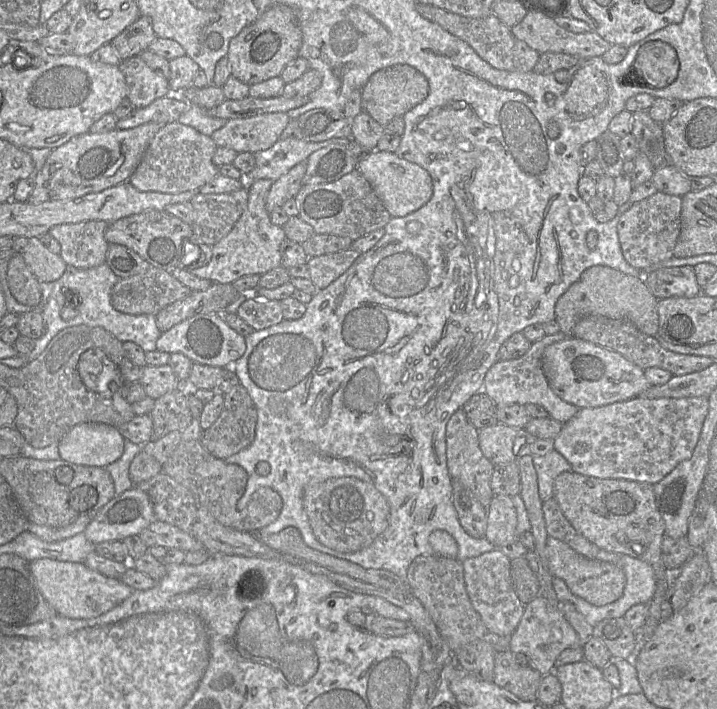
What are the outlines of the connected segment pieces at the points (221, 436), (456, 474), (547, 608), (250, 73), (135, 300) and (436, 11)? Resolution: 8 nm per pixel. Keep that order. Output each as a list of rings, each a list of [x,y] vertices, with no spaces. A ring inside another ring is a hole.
[[[241,384],[224,394],[224,408],[212,426],[203,430],[200,441],[215,457],[226,459],[248,447],[255,438],[258,413],[254,401]]]
[[[458,409],[446,426],[446,458],[449,475],[470,489],[488,509],[494,496],[491,479],[495,465],[482,453],[479,445],[479,430],[468,420],[464,410]]]
[[[538,595],[524,605],[524,613],[511,635],[508,649],[513,654],[524,654],[528,659],[529,668],[544,676],[554,671],[554,663],[563,650],[580,645],[578,634],[564,618],[558,606],[552,605],[545,597]]]
[[[276,4],[230,40],[227,58],[231,76],[247,85],[279,76],[284,67],[299,56],[301,44],[302,32],[295,12],[287,5]]]
[[[150,266],[146,271],[119,280],[111,290],[110,301],[115,310],[125,314],[156,315],[164,307],[185,298],[191,292],[191,289],[177,280],[171,272]]]
[[[416,2],[418,13],[425,19],[440,25],[450,34],[467,42],[474,51],[492,67],[498,70],[514,70],[513,48],[516,38],[511,28],[502,23],[498,17],[491,13],[484,18],[470,18],[454,14],[433,5]]]

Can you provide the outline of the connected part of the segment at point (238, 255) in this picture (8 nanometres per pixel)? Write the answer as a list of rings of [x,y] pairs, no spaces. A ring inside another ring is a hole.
[[[259,179],[249,182],[248,202],[230,233],[212,246],[210,262],[201,268],[193,268],[189,272],[199,278],[213,283],[233,283],[245,275],[262,275],[281,266],[280,247],[286,239],[282,226],[273,224],[270,213],[266,209],[266,197],[273,184],[271,179]]]

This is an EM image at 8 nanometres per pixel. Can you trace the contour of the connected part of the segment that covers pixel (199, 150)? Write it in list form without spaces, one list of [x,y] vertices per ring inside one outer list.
[[[178,121],[168,123],[155,134],[128,181],[140,191],[172,194],[199,191],[219,174],[219,167],[212,161],[216,149],[210,136]]]

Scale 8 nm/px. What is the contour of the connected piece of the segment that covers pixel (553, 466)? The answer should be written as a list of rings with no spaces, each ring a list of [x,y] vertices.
[[[556,450],[544,456],[533,456],[537,472],[539,496],[542,502],[554,496],[554,481],[563,472],[572,471],[570,463]]]

